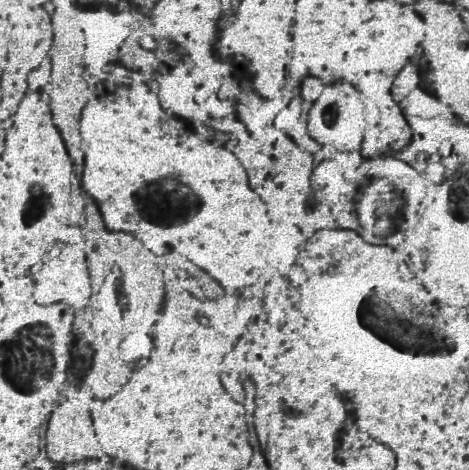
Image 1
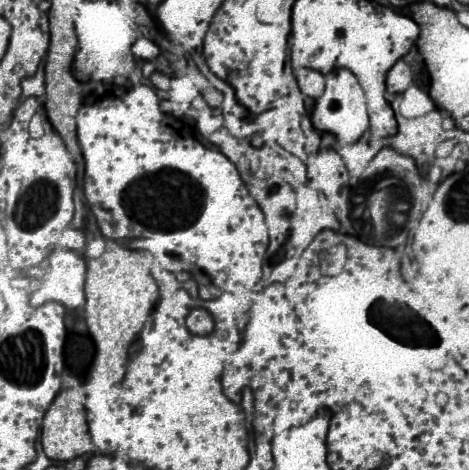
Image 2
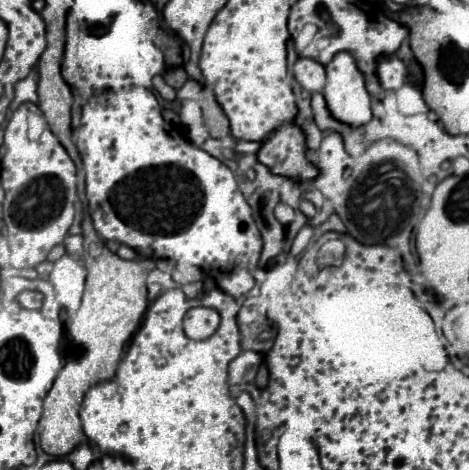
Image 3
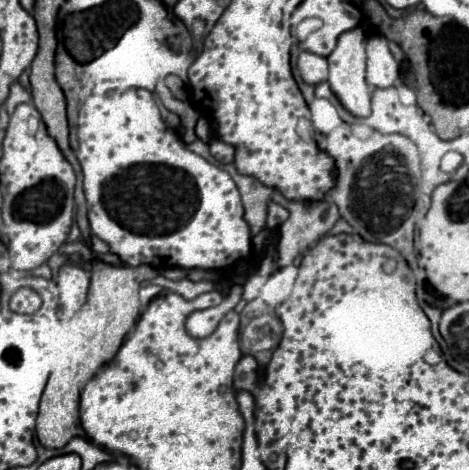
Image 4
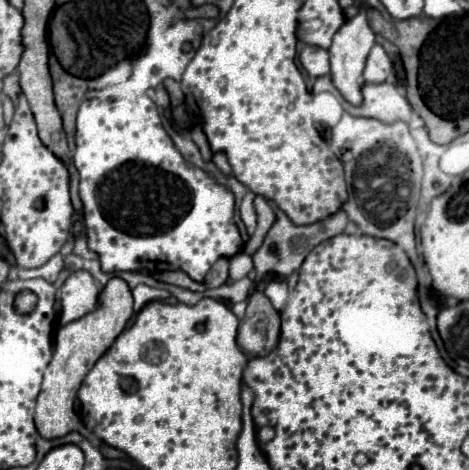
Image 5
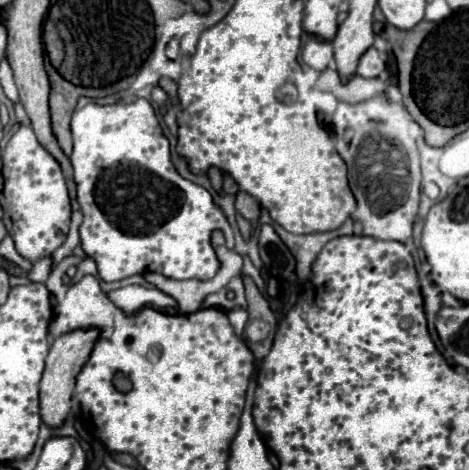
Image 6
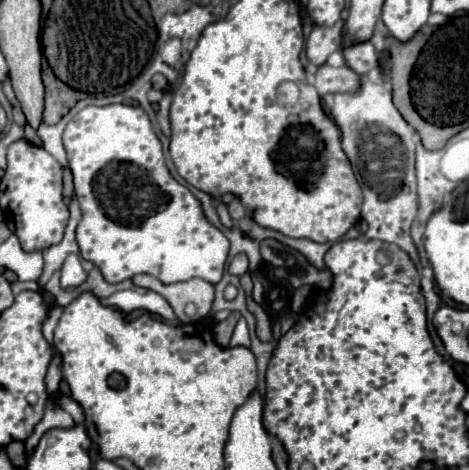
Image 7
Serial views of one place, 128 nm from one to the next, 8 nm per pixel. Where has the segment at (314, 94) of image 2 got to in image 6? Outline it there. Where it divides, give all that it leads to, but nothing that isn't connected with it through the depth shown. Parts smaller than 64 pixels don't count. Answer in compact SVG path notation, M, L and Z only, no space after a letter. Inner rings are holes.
M320 38L308 40L308 44L302 50L302 60L318 72L328 68L328 62L332 60L332 56L334 56L332 54L332 42L326 42L326 40L320 40Z

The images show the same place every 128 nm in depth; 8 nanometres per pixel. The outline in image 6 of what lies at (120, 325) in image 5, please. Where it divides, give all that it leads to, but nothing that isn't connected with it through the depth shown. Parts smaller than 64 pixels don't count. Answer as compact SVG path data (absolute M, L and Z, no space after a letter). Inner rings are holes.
M98 328L88 330L72 330L62 336L58 336L50 348L50 354L46 358L44 376L40 380L40 418L48 428L60 428L64 426L70 408L72 408L72 394L74 394L74 382L78 372L88 362L88 356L100 336Z

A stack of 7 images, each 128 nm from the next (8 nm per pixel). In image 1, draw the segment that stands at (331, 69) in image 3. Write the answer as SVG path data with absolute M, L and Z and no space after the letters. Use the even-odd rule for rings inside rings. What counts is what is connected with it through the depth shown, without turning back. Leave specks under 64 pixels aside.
M326 84L318 100L312 102L306 128L316 146L328 148L330 152L360 152L366 122L356 88L352 88L350 84Z

